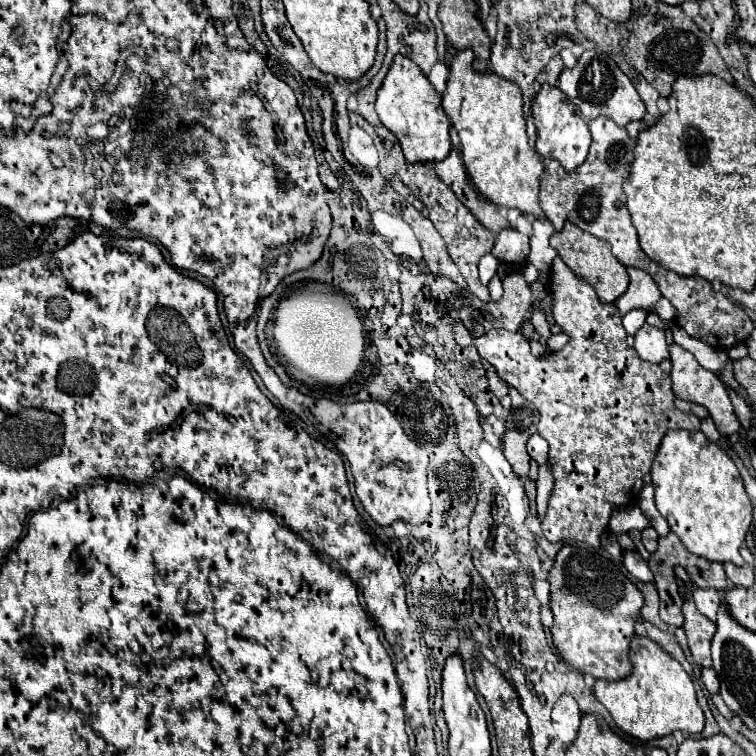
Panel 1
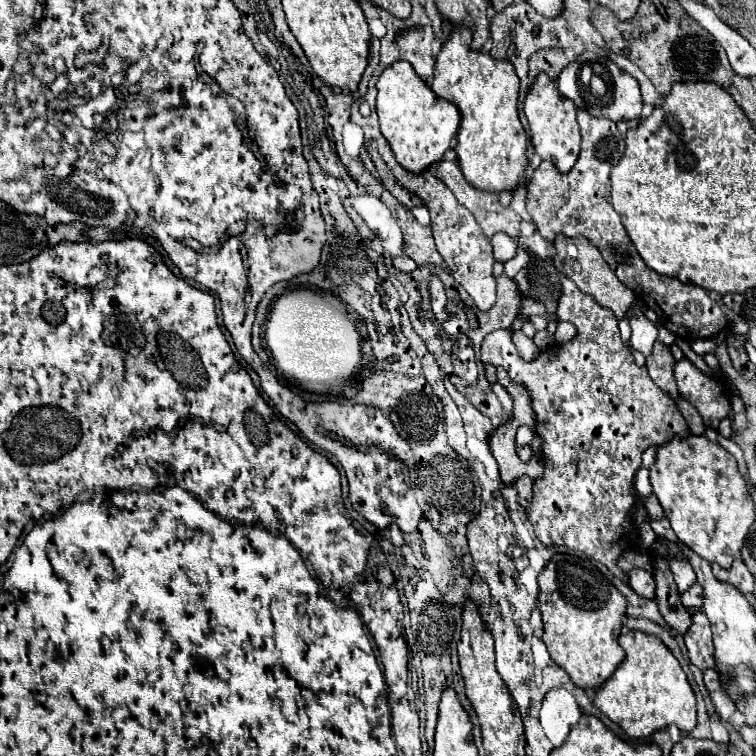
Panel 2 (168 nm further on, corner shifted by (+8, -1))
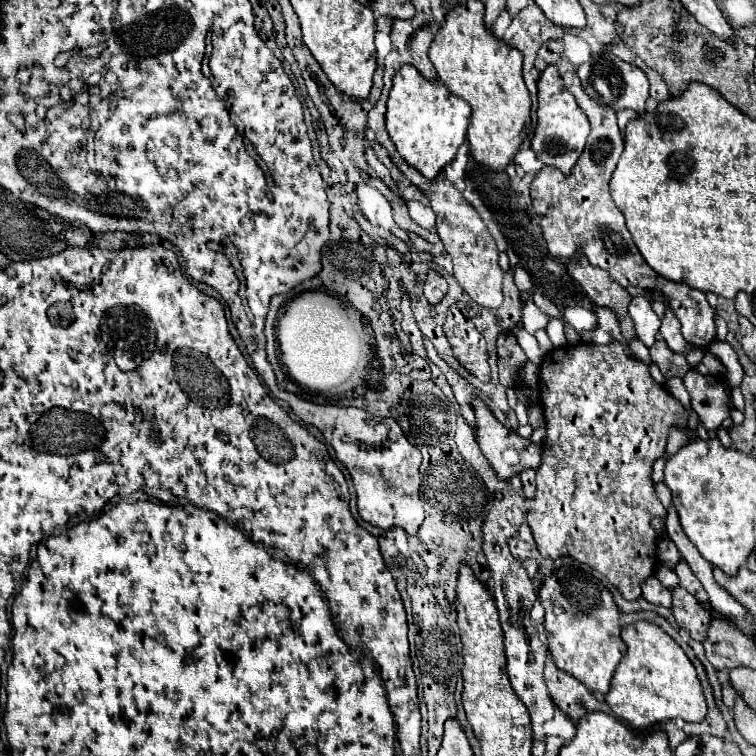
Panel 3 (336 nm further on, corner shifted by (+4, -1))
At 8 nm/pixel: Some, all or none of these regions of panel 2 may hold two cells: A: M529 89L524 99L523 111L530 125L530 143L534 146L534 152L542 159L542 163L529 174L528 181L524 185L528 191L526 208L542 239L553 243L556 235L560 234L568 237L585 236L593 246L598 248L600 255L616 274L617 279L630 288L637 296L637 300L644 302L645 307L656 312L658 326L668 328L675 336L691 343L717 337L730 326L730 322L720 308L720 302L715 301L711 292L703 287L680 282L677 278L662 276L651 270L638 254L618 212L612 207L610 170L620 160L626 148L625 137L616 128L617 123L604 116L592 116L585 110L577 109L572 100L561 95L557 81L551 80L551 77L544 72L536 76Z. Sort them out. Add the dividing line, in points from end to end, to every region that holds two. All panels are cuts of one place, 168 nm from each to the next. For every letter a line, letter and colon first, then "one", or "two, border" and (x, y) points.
A: two, border (577, 109), (580, 149), (572, 167), (567, 172), (560, 172), (549, 159), (542, 160)

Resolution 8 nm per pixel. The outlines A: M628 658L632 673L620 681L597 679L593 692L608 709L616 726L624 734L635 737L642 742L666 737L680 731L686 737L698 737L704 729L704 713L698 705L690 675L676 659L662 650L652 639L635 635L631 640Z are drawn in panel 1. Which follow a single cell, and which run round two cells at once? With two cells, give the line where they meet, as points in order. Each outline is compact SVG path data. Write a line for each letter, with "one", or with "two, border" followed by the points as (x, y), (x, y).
A: one

